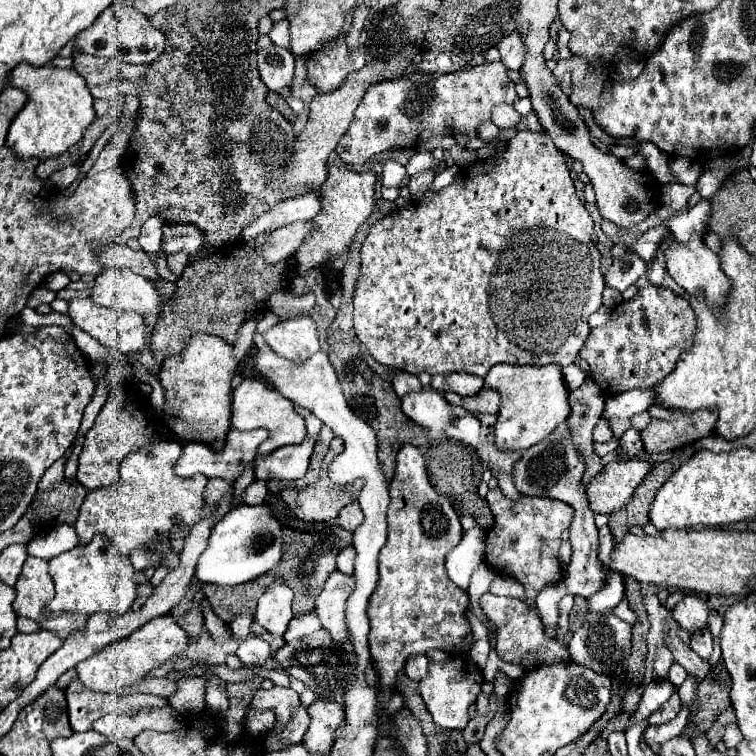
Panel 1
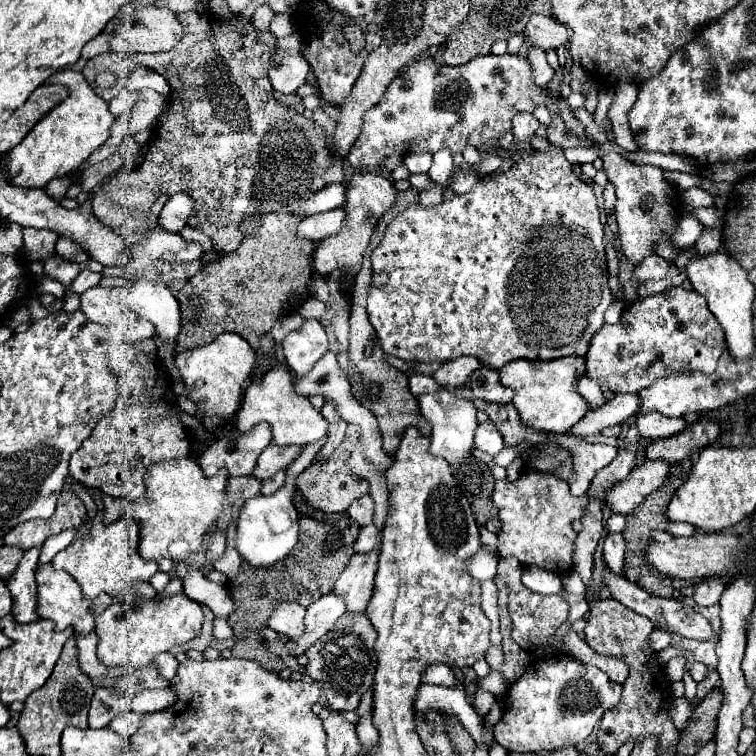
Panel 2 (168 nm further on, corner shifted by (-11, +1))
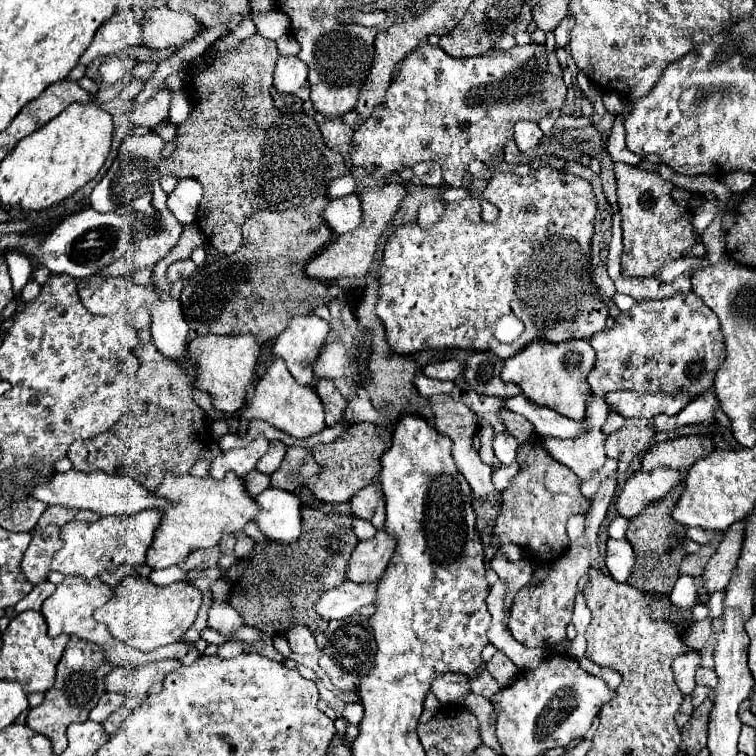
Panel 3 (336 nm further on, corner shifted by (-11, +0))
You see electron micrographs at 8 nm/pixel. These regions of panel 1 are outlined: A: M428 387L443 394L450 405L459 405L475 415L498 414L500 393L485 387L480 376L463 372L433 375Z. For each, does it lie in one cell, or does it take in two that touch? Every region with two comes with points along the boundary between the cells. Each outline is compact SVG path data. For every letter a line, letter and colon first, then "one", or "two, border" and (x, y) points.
A: two, border (484, 386), (474, 394), (466, 396), (461, 396), (453, 391), (446, 391), (443, 394)

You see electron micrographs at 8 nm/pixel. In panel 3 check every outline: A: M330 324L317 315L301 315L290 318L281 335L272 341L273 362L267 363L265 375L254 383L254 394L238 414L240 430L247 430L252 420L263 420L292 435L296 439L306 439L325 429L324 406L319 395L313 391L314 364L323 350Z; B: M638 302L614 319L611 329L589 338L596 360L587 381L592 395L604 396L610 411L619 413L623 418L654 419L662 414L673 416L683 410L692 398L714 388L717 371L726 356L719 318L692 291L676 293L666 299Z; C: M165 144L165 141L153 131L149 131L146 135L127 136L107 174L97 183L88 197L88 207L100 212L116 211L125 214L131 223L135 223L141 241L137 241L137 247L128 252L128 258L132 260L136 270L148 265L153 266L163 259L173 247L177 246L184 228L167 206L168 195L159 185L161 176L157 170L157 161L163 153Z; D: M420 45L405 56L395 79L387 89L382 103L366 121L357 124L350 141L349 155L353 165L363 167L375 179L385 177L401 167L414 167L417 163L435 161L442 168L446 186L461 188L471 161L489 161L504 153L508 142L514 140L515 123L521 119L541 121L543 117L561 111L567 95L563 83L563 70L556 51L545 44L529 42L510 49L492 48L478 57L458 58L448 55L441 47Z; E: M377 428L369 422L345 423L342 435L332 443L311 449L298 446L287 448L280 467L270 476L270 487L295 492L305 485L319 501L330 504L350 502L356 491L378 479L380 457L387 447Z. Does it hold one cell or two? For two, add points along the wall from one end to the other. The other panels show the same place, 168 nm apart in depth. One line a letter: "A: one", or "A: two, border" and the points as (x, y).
A: two, border (273, 357), (279, 357), (290, 374), (299, 383), (312, 385)
B: two, border (603, 395), (606, 392), (623, 389), (637, 393), (685, 393), (691, 398)
C: one
D: one
E: two, border (310, 449), (314, 461), (320, 469), (317, 473), (311, 475), (305, 481), (305, 484)

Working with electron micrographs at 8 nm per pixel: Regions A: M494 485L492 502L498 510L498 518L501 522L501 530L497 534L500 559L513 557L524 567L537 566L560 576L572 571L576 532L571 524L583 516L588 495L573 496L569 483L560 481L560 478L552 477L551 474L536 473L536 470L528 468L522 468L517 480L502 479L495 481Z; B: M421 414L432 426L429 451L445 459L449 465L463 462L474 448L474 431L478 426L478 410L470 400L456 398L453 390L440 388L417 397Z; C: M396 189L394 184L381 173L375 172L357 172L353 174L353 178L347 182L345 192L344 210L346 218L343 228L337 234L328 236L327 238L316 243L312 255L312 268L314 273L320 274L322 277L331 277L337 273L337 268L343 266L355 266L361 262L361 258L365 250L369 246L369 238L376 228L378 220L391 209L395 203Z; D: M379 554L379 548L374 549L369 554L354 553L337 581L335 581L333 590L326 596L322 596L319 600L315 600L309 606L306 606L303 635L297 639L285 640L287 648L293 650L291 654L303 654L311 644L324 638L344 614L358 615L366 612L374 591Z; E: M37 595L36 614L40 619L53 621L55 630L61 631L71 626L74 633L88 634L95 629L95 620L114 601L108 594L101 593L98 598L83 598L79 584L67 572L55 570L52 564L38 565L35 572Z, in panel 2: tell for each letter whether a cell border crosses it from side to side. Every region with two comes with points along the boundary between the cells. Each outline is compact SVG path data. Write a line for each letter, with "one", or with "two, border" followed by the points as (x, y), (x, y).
A: one
B: one
C: one
D: two, border (332, 590), (342, 600), (346, 613)
E: one

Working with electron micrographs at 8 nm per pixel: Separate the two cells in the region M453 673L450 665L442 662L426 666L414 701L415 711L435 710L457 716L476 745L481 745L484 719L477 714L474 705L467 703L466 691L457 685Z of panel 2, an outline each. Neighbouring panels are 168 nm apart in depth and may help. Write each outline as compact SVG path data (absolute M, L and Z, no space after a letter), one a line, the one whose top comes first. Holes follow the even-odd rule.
M437 662L424 668L421 674L421 681L422 683L451 688L457 684L455 674L453 673L450 665Z
M422 683L419 685L418 694L414 701L415 711L435 710L457 716L462 726L475 740L476 745L481 745L484 719L477 714L474 705L471 706L467 703L465 694L464 687L457 684L447 688Z

